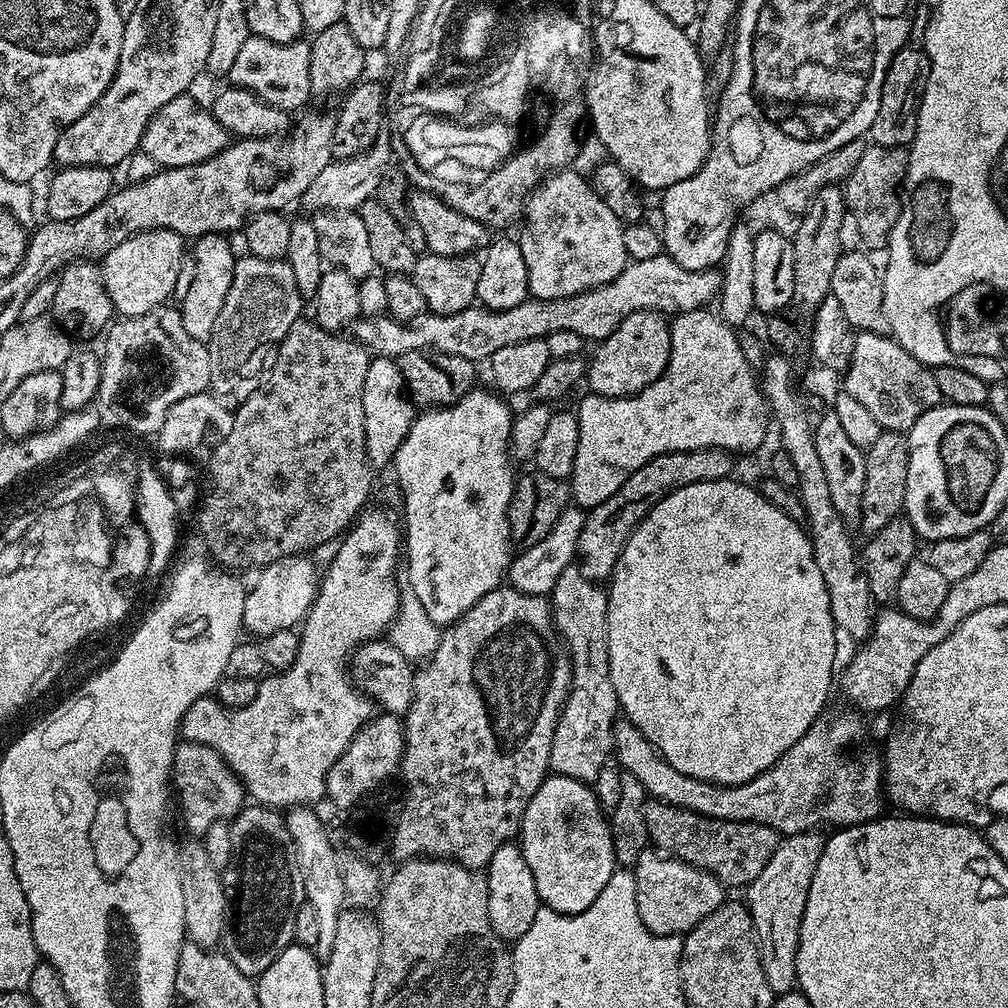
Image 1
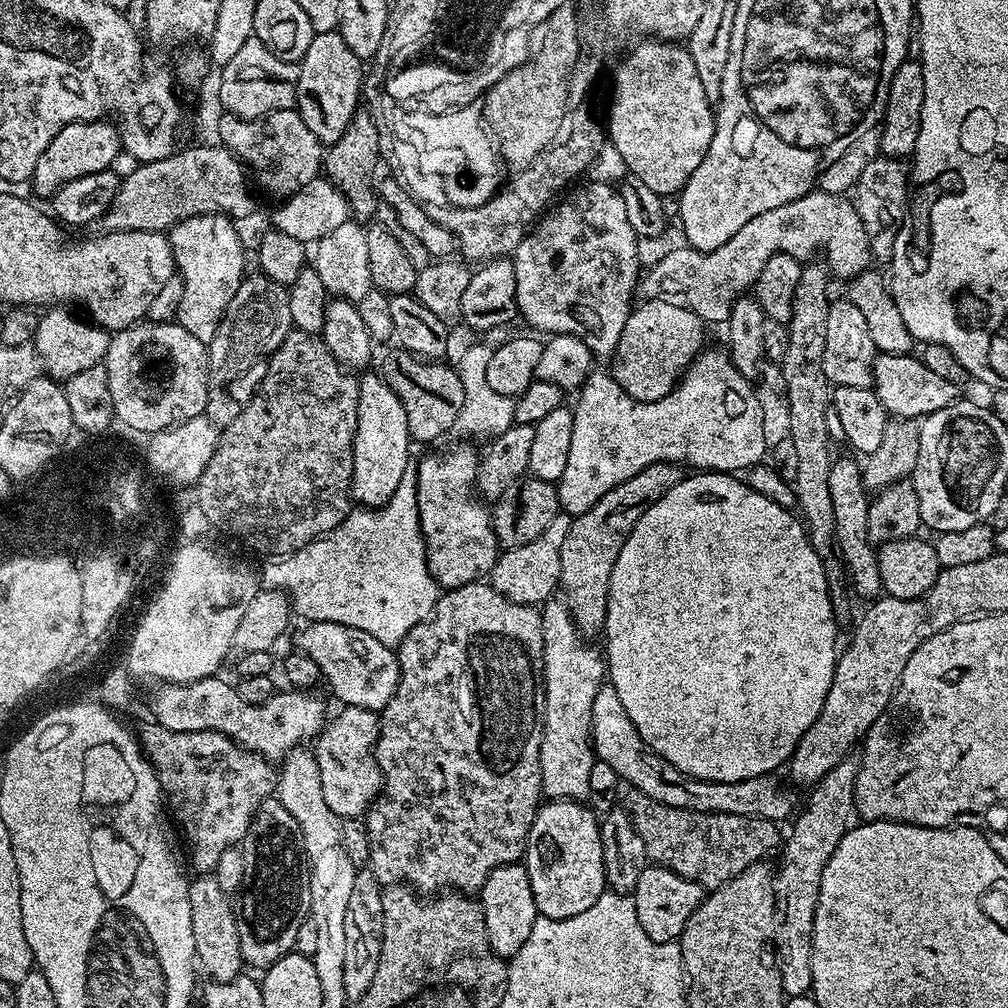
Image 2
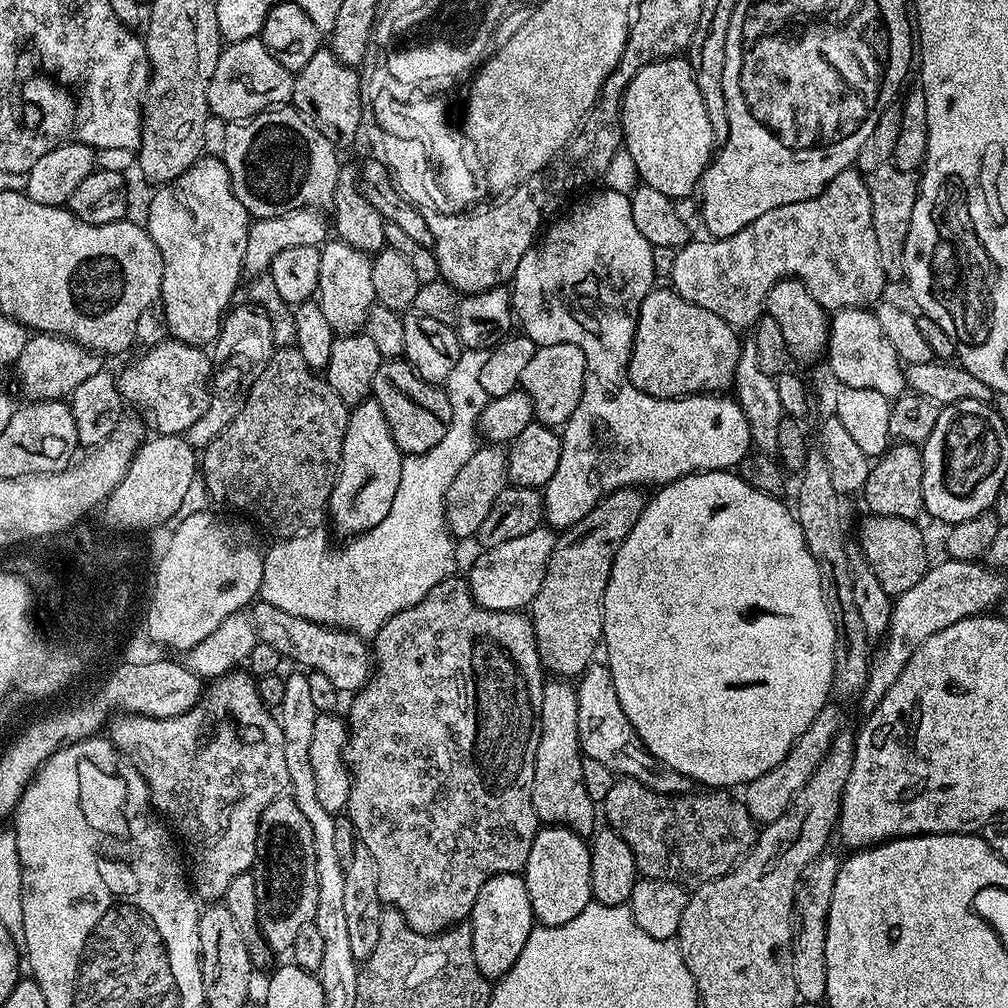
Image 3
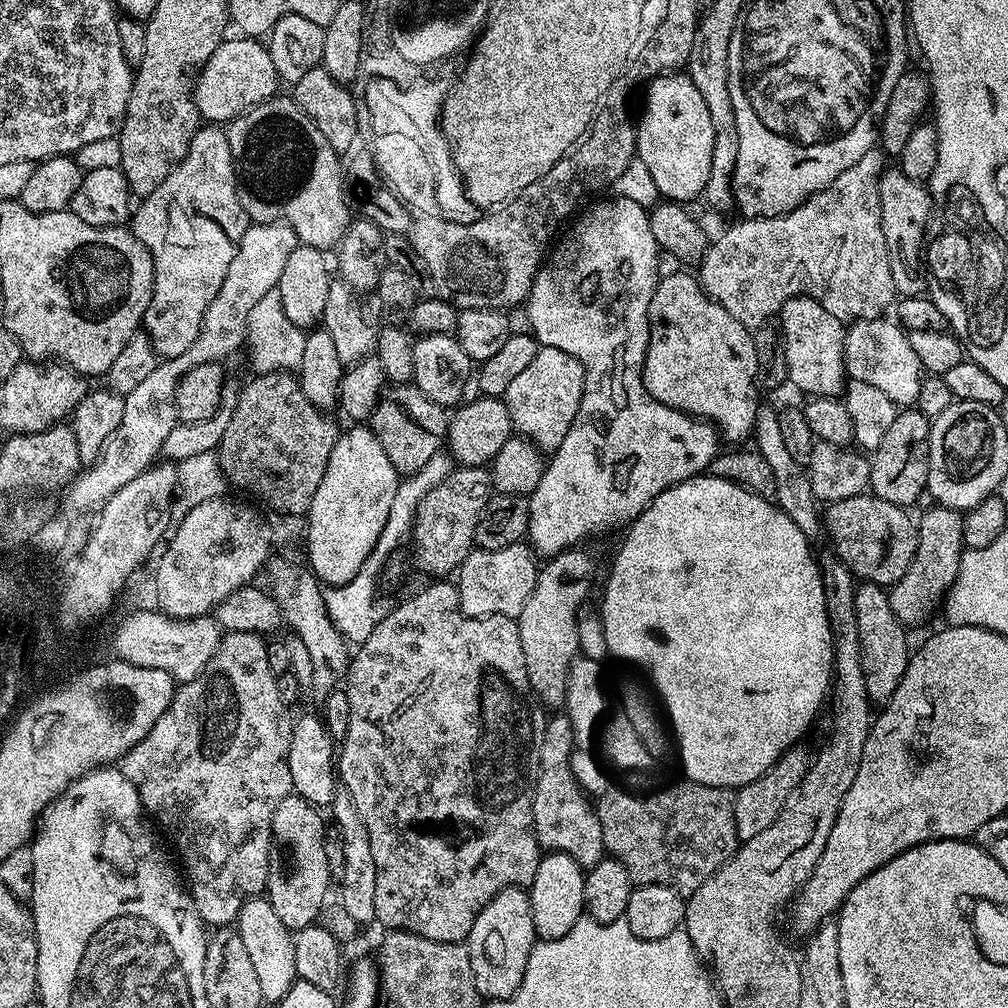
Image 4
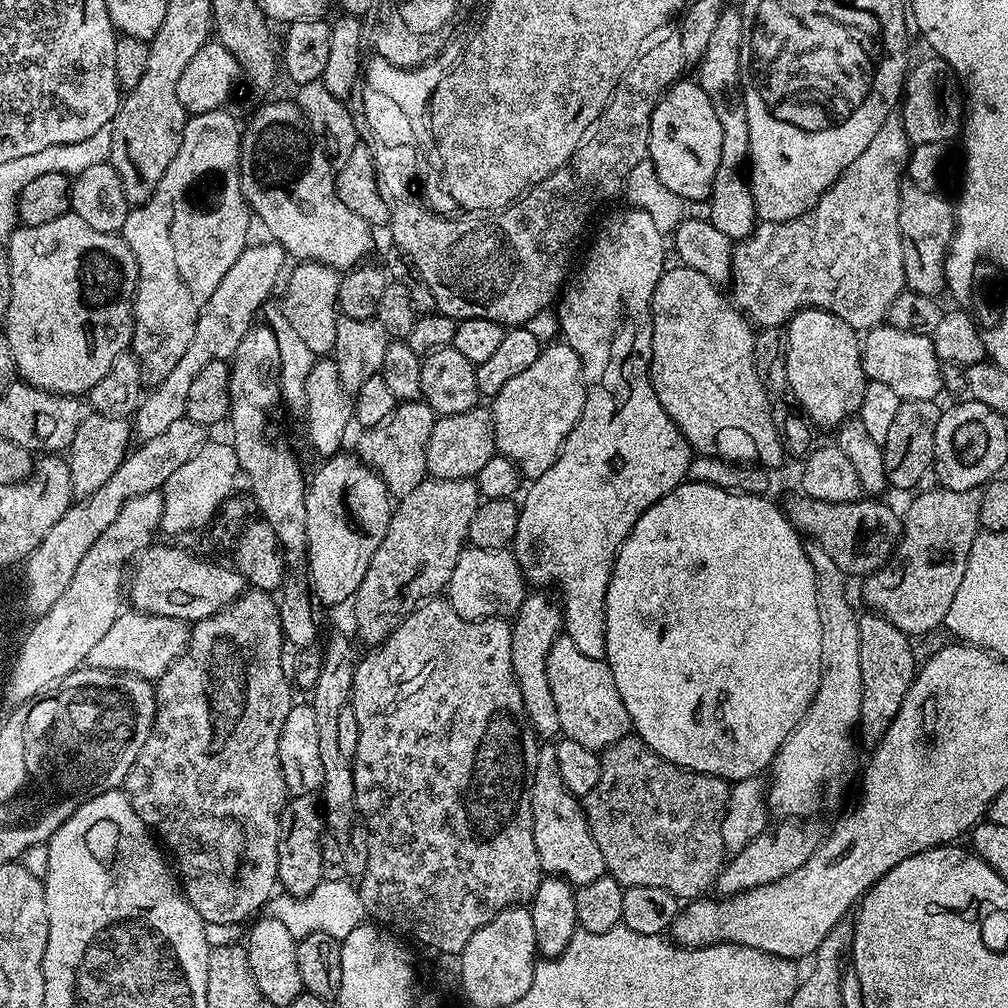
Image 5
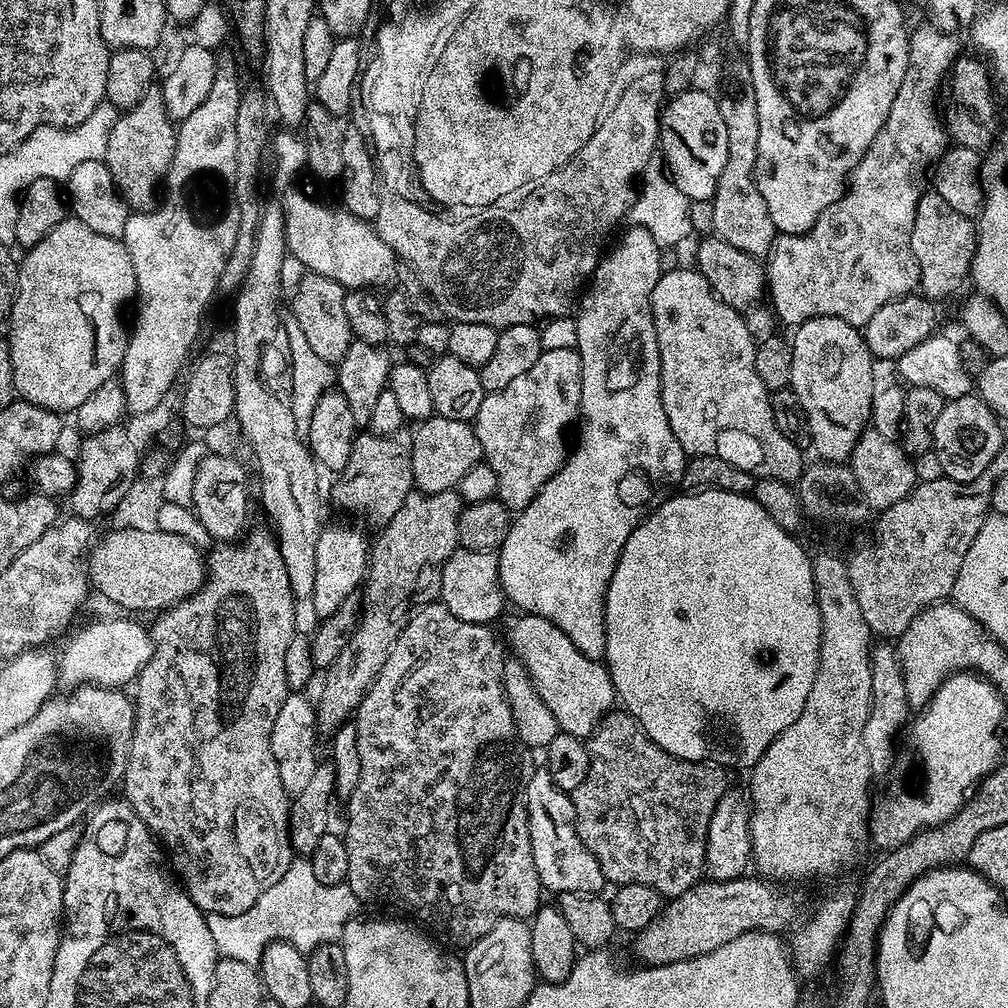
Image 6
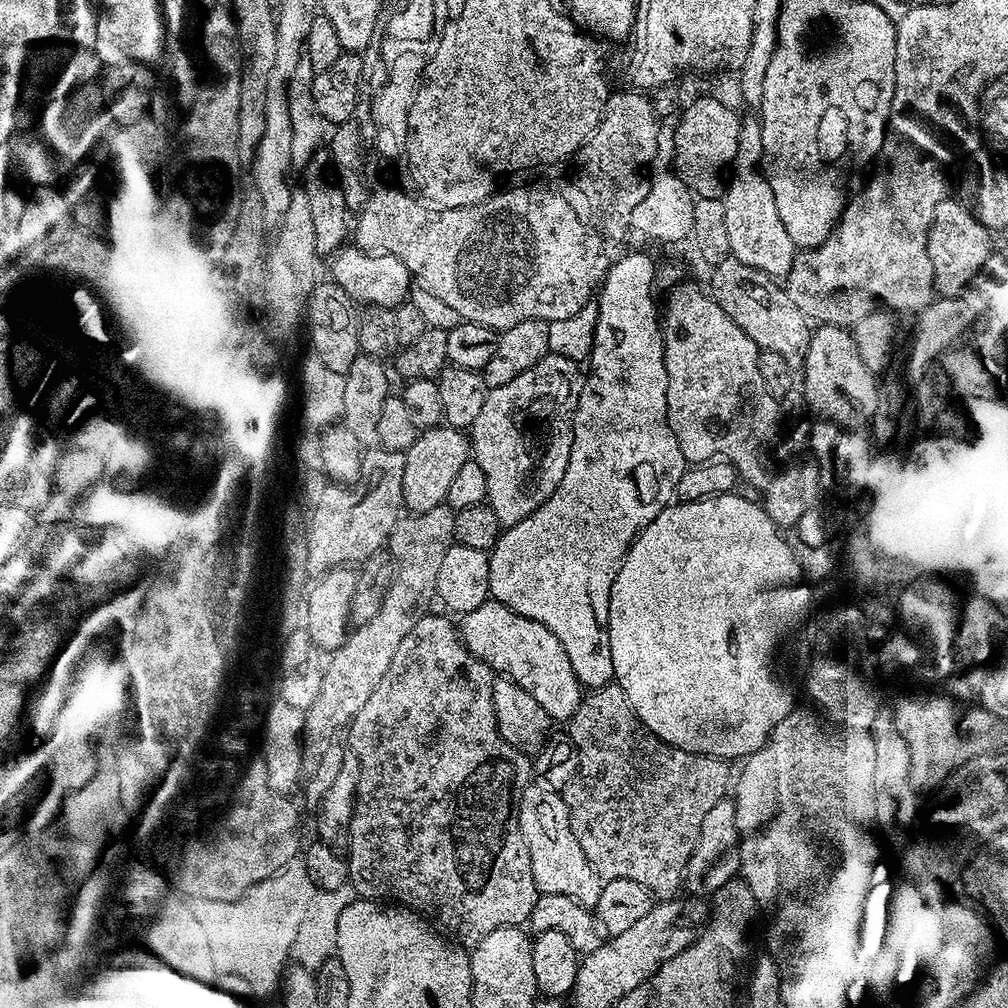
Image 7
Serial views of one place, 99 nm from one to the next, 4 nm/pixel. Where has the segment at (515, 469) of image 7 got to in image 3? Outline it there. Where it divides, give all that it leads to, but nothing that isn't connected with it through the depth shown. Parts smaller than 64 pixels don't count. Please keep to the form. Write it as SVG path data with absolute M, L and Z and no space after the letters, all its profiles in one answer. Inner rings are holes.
M542 344L530 358L522 373L520 388L532 400L535 419L549 428L559 429L568 423L570 414L578 406L586 378L586 358L582 350L573 344Z

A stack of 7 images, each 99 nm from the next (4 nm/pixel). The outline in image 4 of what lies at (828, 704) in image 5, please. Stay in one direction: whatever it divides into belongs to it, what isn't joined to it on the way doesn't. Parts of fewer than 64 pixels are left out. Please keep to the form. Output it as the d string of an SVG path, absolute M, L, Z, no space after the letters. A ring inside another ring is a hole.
M762 406L758 409L754 440L755 436L756 451L760 452L762 458L766 458L766 463L774 469L774 486L776 487L774 503L776 507L788 515L790 522L794 522L794 526L798 526L798 530L802 530L802 534L808 537L809 541L816 542L820 536L819 528L822 528L822 512L818 507L814 490L810 486L807 467L801 461L796 460L794 454L790 454L790 450L786 450L786 441L782 439L780 414L775 407L772 409Z

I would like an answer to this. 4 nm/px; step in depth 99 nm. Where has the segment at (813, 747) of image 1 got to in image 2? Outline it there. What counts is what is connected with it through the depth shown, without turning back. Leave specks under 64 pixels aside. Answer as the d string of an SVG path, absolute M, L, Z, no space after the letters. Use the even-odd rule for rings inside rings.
M610 682L601 684L598 694L594 694L592 748L596 751L596 759L606 762L606 766L611 766L625 785L633 784L631 787L635 791L671 808L714 814L738 814L777 822L783 822L784 819L787 821L793 815L792 796L780 785L779 775L746 778L742 782L714 782L696 780L692 776L682 774L682 770L670 766L670 762L666 762L657 752L646 746L634 722L630 722L630 714L626 714L622 702L618 702L618 690L614 690Z

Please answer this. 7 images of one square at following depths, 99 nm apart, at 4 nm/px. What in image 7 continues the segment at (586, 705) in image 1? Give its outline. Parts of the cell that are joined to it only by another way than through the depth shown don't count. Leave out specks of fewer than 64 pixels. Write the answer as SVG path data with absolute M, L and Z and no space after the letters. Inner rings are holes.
M543 782L529 783L520 799L518 826L530 854L530 870L534 874L537 893L566 894L566 898L574 898L583 908L595 909L604 884L594 866L586 862L578 838L574 838L563 795Z

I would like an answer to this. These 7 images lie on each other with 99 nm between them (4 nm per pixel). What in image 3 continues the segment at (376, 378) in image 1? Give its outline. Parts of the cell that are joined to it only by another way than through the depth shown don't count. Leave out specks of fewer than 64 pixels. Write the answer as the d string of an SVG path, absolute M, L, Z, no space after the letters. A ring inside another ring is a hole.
M375 398L355 405L348 413L340 473L336 475L336 485L328 503L328 516L336 523L338 531L348 532L346 534L366 532L386 518L402 478L403 460L404 456L390 434L386 414L382 414L382 406Z

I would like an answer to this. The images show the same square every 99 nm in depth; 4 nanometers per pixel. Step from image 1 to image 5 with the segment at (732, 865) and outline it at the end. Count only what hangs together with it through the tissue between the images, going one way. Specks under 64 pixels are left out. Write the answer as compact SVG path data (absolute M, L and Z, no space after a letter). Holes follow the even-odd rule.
M629 734L605 748L600 758L600 777L594 790L590 790L588 796L583 797L584 816L590 826L590 834L594 842L598 842L598 850L602 850L602 858L607 875L614 877L619 884L625 888L634 886L658 886L658 890L666 890L674 894L681 901L691 902L703 897L707 888L711 889L716 883L716 878L720 874L720 869L726 863L726 853L722 842L722 818L726 814L728 805L728 794L730 791L729 781L711 776L705 772L691 772L688 768L680 768L674 762L662 758L650 746L646 746L644 741L635 734Z

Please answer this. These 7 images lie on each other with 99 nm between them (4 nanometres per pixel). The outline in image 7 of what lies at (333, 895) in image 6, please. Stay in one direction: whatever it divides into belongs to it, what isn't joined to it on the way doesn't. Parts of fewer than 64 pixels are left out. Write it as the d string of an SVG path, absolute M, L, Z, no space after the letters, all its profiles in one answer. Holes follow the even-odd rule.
M297 858L284 871L252 885L237 900L205 900L195 909L198 922L206 929L217 973L237 976L264 996L277 991L290 961L315 970L329 960L336 951L338 918L352 899L351 887L327 892L314 886L303 859Z

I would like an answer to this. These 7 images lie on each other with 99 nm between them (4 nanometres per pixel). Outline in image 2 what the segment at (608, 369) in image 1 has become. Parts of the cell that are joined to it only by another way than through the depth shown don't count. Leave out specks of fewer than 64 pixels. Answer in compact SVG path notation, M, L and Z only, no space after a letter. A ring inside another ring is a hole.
M648 298L640 303L629 311L626 318L622 338L618 338L618 346L610 357L610 375L630 398L654 402L672 392L687 372L688 365L705 347L706 324L690 310L670 306L665 300Z

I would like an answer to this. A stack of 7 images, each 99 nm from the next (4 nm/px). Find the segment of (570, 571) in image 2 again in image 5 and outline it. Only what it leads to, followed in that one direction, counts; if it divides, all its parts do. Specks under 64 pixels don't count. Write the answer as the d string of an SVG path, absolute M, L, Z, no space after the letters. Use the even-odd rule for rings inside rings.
M536 590L533 594L525 595L520 611L511 621L512 633L510 634L510 662L514 666L514 678L518 682L518 690L522 690L522 706L533 732L540 738L556 738L561 735L558 722L558 706L554 702L554 690L550 690L548 681L548 655L554 646L556 637L561 635L564 626L564 613L561 605L555 599L543 596L543 591Z

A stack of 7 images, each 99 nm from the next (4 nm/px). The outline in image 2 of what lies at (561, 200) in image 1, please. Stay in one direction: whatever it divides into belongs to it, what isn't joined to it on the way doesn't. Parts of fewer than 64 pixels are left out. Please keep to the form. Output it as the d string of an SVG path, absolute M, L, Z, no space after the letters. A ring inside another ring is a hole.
M584 183L576 186L581 188L573 187L563 197L565 200L560 205L557 203L531 231L524 235L522 242L516 247L514 253L518 282L516 310L519 319L521 321L524 319L530 327L537 328L532 329L537 333L573 336L586 342L593 357L608 358L615 352L618 338L622 338L626 318L634 304L632 292L634 296L642 276L636 253L638 237L634 226L630 226L629 220L626 219L626 205L622 203L619 191L611 184Z

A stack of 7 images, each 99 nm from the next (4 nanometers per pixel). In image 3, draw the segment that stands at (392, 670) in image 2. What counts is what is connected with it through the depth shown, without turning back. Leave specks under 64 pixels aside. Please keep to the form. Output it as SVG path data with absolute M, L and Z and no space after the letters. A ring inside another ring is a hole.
M263 602L253 603L250 615L259 643L274 646L281 658L285 661L293 660L296 663L293 665L301 669L326 674L326 678L330 678L330 682L334 682L342 694L359 692L373 675L374 656L369 641L353 632L307 621L306 618L295 617L294 614Z

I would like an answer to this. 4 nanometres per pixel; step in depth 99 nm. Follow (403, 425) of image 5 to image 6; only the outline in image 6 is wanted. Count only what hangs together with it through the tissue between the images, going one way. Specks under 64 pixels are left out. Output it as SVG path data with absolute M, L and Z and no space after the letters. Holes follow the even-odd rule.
M364 430L357 435L350 450L350 462L346 462L344 471L339 473L336 485L332 488L332 500L340 508L348 512L357 512L365 516L375 526L383 526L398 514L402 502L414 491L412 483L412 432L401 430L389 436L375 436L374 433Z

